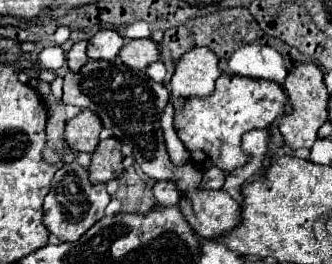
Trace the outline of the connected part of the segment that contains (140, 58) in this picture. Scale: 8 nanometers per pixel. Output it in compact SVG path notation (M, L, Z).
M151 38L131 40L121 48L121 60L133 70L145 70L153 60L159 60L159 46Z

